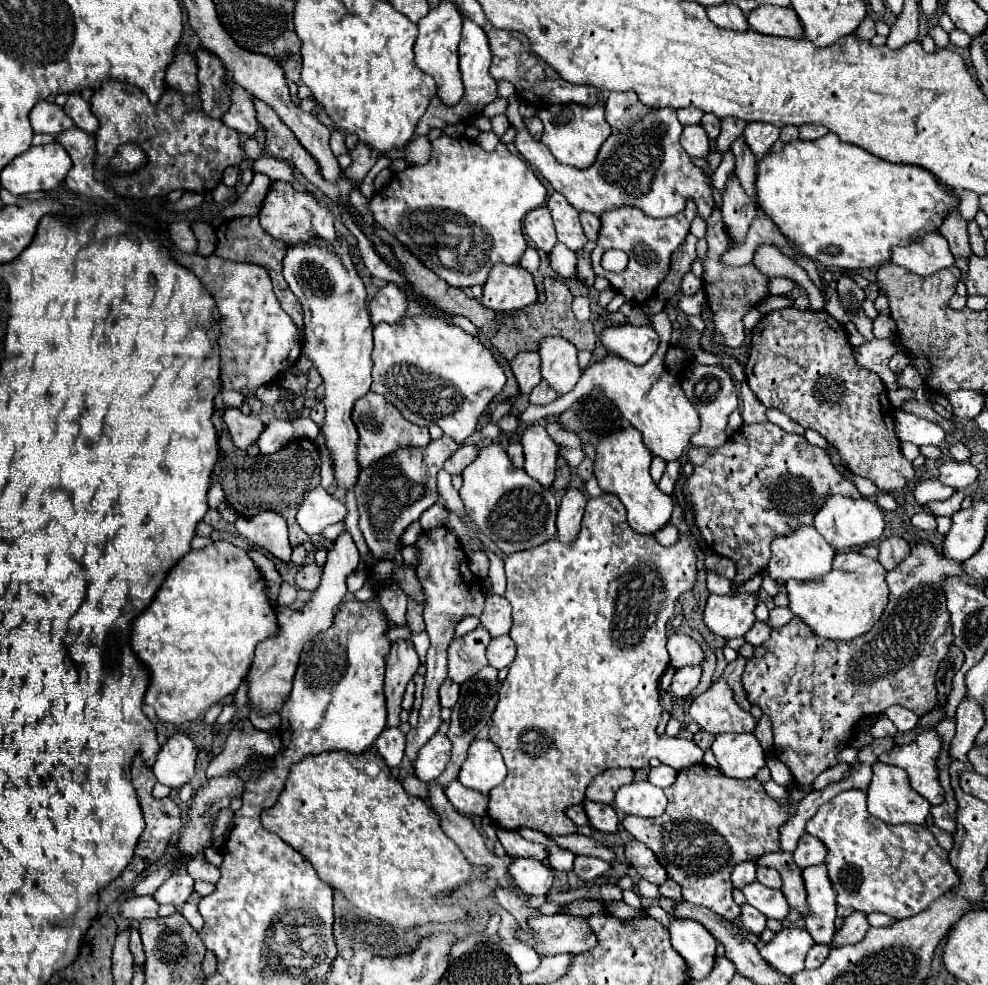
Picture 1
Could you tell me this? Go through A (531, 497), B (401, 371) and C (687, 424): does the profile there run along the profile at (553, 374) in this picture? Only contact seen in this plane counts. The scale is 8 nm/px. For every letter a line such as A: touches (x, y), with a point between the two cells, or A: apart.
A: apart
B: apart
C: touches (577, 382)

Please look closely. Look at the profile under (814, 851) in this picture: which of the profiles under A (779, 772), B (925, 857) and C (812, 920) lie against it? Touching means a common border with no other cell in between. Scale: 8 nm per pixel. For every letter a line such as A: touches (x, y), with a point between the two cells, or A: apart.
A: apart
B: touches (821, 843)
C: touches (812, 865)

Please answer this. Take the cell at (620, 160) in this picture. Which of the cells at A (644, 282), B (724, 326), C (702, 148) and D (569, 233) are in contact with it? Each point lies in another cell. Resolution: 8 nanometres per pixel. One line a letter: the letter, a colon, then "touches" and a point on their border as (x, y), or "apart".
A: touches (653, 216)
B: touches (711, 212)
C: touches (681, 144)
D: touches (567, 200)

